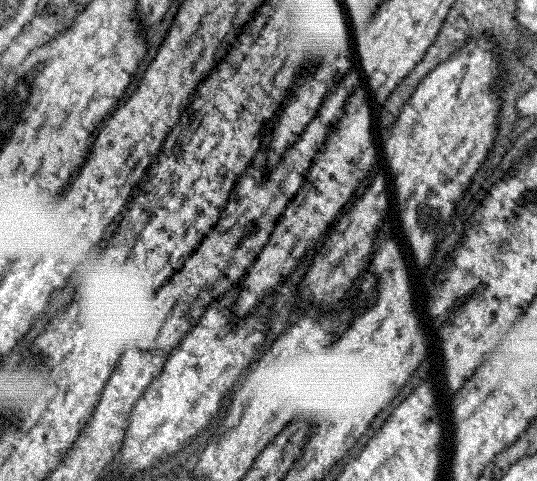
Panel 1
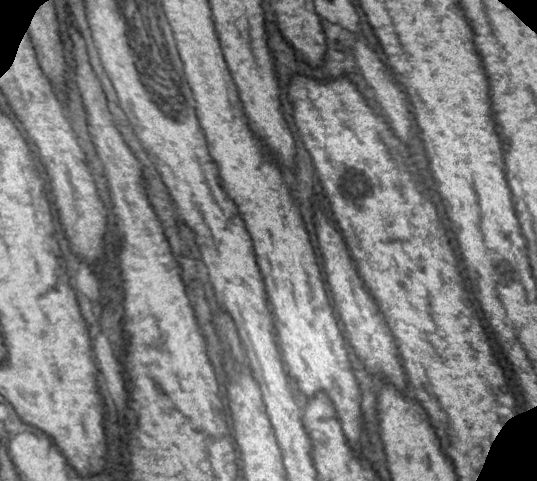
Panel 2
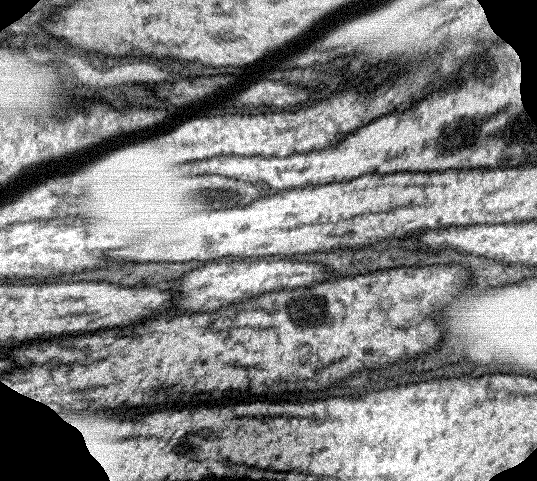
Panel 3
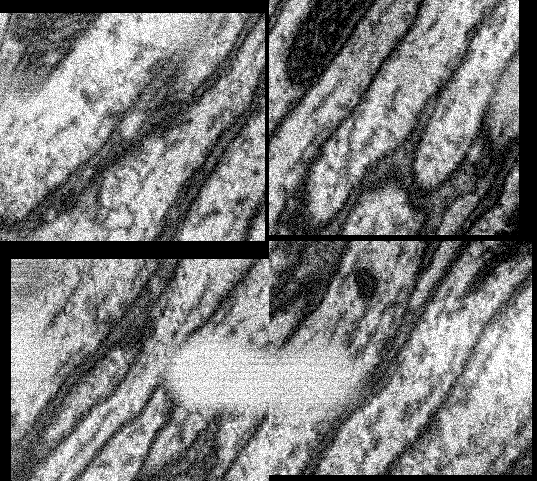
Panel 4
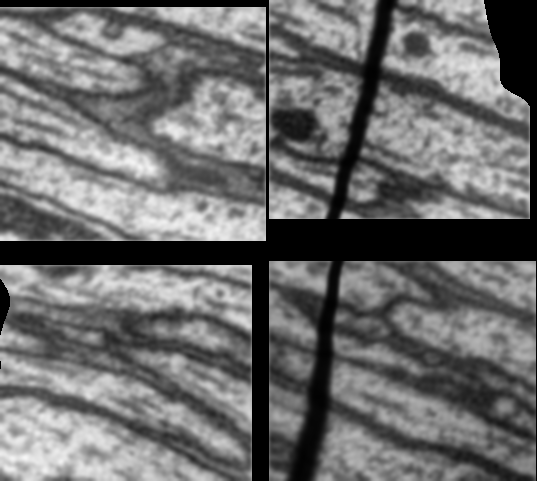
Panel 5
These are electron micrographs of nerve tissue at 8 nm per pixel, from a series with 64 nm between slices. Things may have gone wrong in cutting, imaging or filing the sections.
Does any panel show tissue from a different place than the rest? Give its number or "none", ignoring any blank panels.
none

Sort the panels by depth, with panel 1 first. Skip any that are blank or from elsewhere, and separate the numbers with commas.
1, 3, 5, 2, 4

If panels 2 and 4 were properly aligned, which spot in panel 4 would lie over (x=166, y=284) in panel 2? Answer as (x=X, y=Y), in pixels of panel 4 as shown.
(x=159, y=193)

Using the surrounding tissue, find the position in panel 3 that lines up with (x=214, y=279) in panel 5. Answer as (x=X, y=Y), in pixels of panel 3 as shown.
(x=292, y=188)

